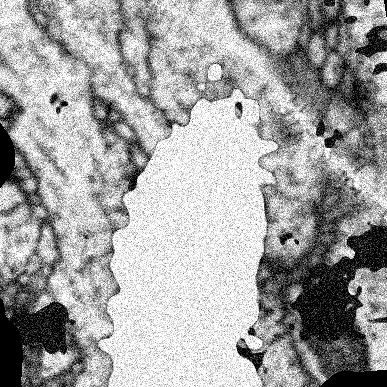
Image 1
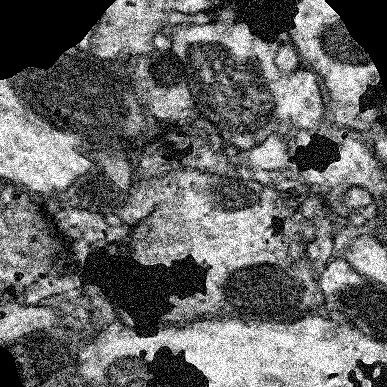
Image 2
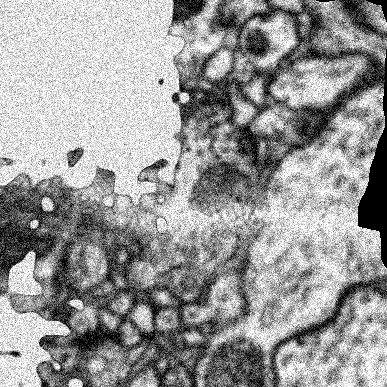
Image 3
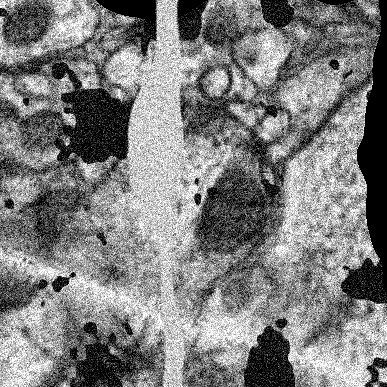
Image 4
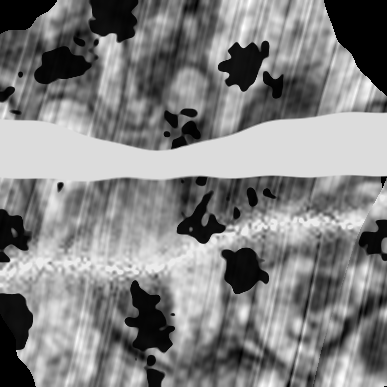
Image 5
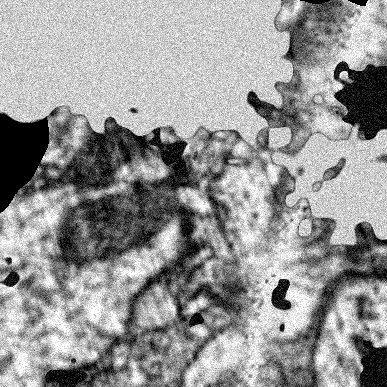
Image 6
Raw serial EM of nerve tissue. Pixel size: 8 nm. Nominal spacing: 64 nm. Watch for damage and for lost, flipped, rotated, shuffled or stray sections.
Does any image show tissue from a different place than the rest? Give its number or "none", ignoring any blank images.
1

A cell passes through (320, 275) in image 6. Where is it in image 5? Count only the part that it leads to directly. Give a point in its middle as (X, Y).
(68, 194)

